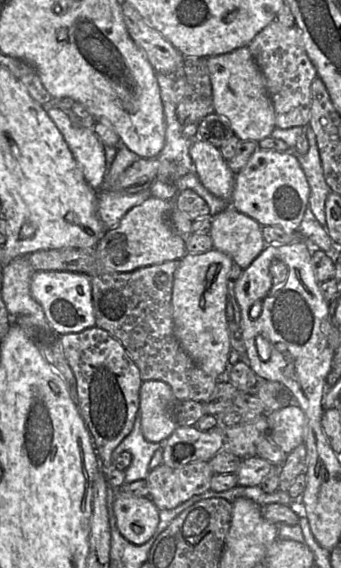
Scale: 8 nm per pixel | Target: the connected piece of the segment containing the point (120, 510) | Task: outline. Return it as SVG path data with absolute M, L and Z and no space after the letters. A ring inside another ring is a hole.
M118 493L113 510L120 534L134 545L145 544L158 528L160 510L149 497Z

